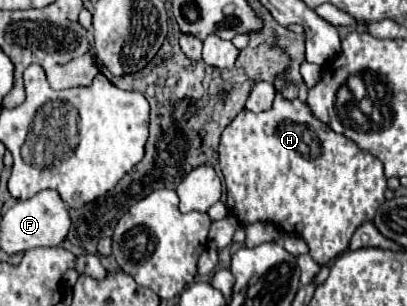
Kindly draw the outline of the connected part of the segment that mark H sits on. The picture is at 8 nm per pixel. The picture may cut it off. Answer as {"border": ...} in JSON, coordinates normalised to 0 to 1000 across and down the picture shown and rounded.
{"border":[[[690,301],[676,307],[671,346],[656,366],[627,373],[617,359],[592,359],[568,405],[558,405],[538,464],[538,542],[558,595],[563,693],[602,732],[641,719],[676,732],[700,765],[735,765],[759,804],[759,837],[784,869],[813,863],[843,830],[867,758],[892,725],[916,719],[921,686],[946,660],[951,582],[936,523],[779,392],[749,333],[735,320],[700,327]]]}

